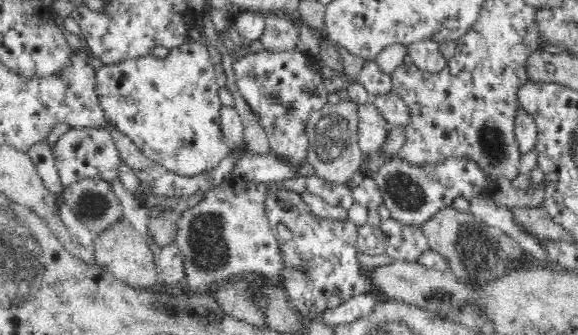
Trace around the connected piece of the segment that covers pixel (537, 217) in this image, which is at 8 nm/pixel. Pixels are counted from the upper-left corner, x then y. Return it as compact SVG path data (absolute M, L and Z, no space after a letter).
M511 207L509 212L512 213L515 223L525 229L529 234L541 235L547 239L557 239L557 231L551 233L551 227L555 229L557 225L553 223L553 217L545 207L540 208L527 208L527 207Z

